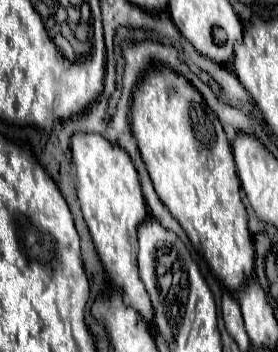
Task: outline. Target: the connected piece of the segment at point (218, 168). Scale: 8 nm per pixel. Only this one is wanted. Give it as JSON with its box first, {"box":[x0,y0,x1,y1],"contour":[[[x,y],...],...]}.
{"box":[131,67,253,293],"contour":[[[153,67],[145,73],[145,77],[141,79],[141,83],[137,85],[137,91],[133,93],[133,103],[131,103],[131,131],[137,139],[137,145],[139,145],[139,151],[141,151],[141,157],[147,165],[147,171],[151,175],[151,181],[155,185],[155,191],[159,195],[159,199],[163,201],[163,205],[171,211],[171,215],[181,223],[181,227],[185,229],[185,233],[189,235],[193,247],[205,257],[205,261],[209,263],[211,271],[215,273],[217,279],[221,279],[225,283],[225,287],[231,291],[231,293],[239,293],[241,285],[253,277],[253,237],[247,229],[247,213],[245,213],[245,207],[243,207],[243,201],[241,201],[241,185],[239,185],[239,179],[237,179],[237,169],[235,169],[235,159],[233,159],[233,153],[231,153],[231,145],[225,137],[225,131],[223,131],[223,125],[219,123],[217,115],[209,109],[207,101],[203,99],[203,95],[199,95],[199,91],[191,85],[191,81],[187,81],[183,75],[179,75],[177,71],[169,69],[169,67]]]}

